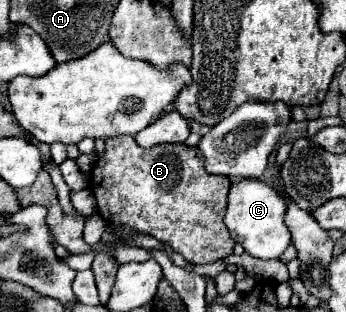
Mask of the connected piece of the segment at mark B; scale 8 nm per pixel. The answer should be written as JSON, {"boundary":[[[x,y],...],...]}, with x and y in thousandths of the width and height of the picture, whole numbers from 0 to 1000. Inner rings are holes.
{"boundary":[[[335,436],[306,449],[306,494],[283,506],[260,551],[260,615],[277,635],[283,679],[324,724],[364,724],[387,744],[428,750],[468,782],[491,782],[543,846],[613,846],[671,814],[676,769],[647,718],[647,654],[659,647],[665,577],[590,551],[578,487],[538,462],[457,462],[451,474],[405,474],[382,436]]]}

